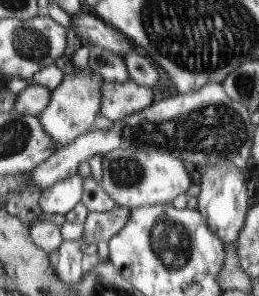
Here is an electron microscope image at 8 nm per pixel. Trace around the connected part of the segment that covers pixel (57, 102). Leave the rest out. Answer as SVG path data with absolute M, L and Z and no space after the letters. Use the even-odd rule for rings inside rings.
M74 67L70 74L64 74L61 85L52 91L50 104L38 118L45 133L53 139L56 150L67 147L71 141L75 141L79 135L85 134L93 127L93 123L100 116L102 109L102 85L104 82L104 79L94 69Z

